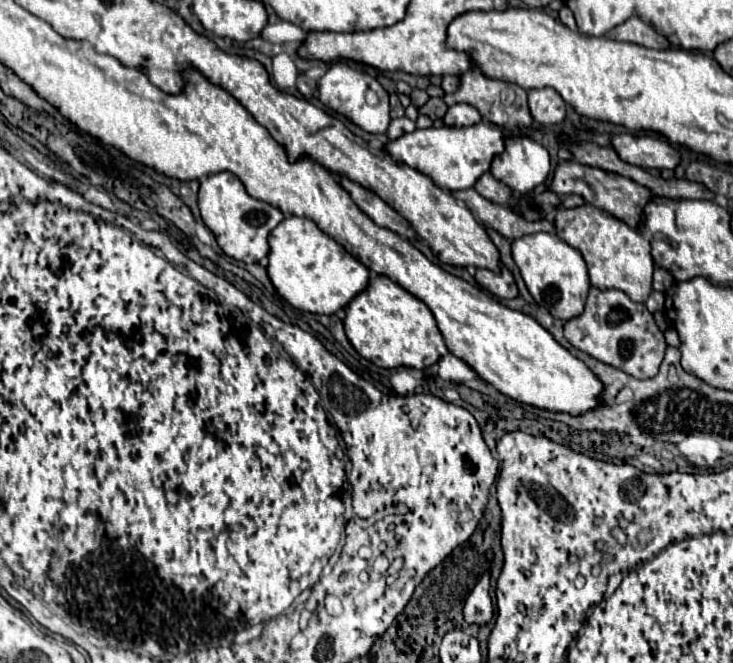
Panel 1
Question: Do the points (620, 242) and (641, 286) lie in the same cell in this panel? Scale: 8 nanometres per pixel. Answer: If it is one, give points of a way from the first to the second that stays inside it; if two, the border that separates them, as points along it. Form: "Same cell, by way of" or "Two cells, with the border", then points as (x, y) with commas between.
Same cell, by way of (632, 263)

